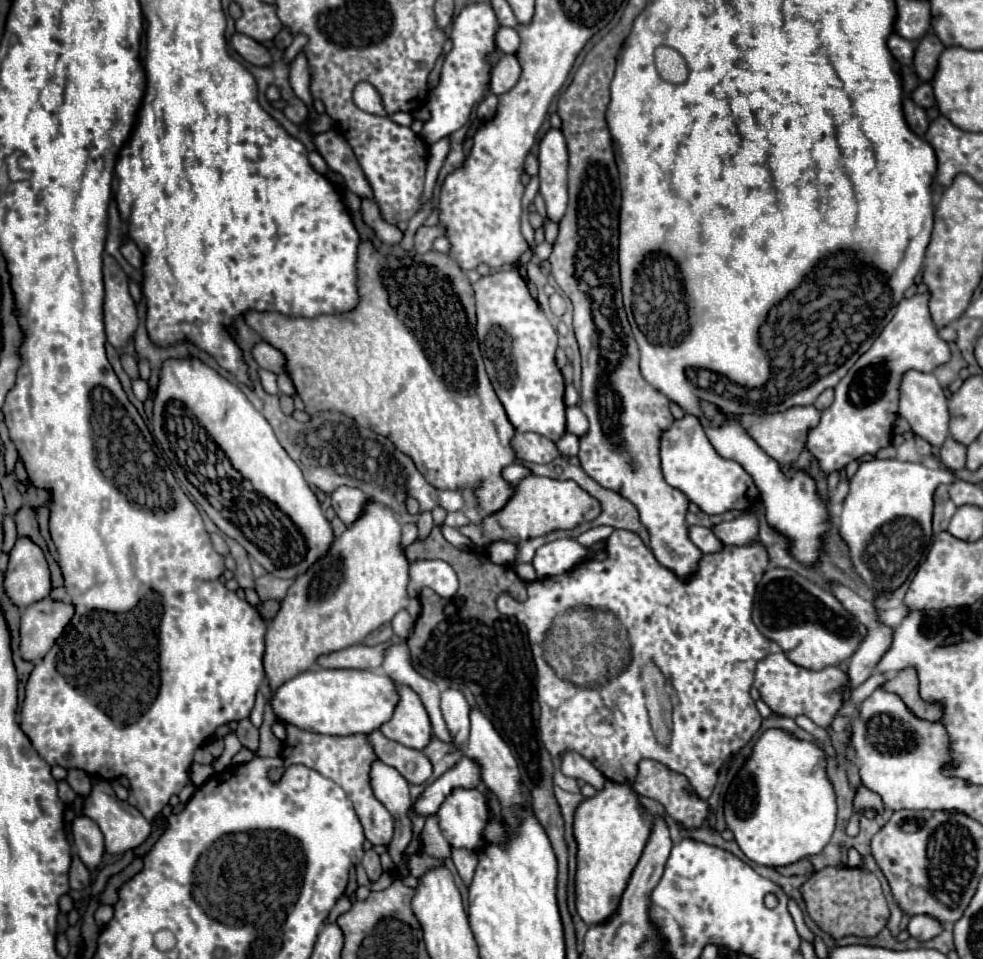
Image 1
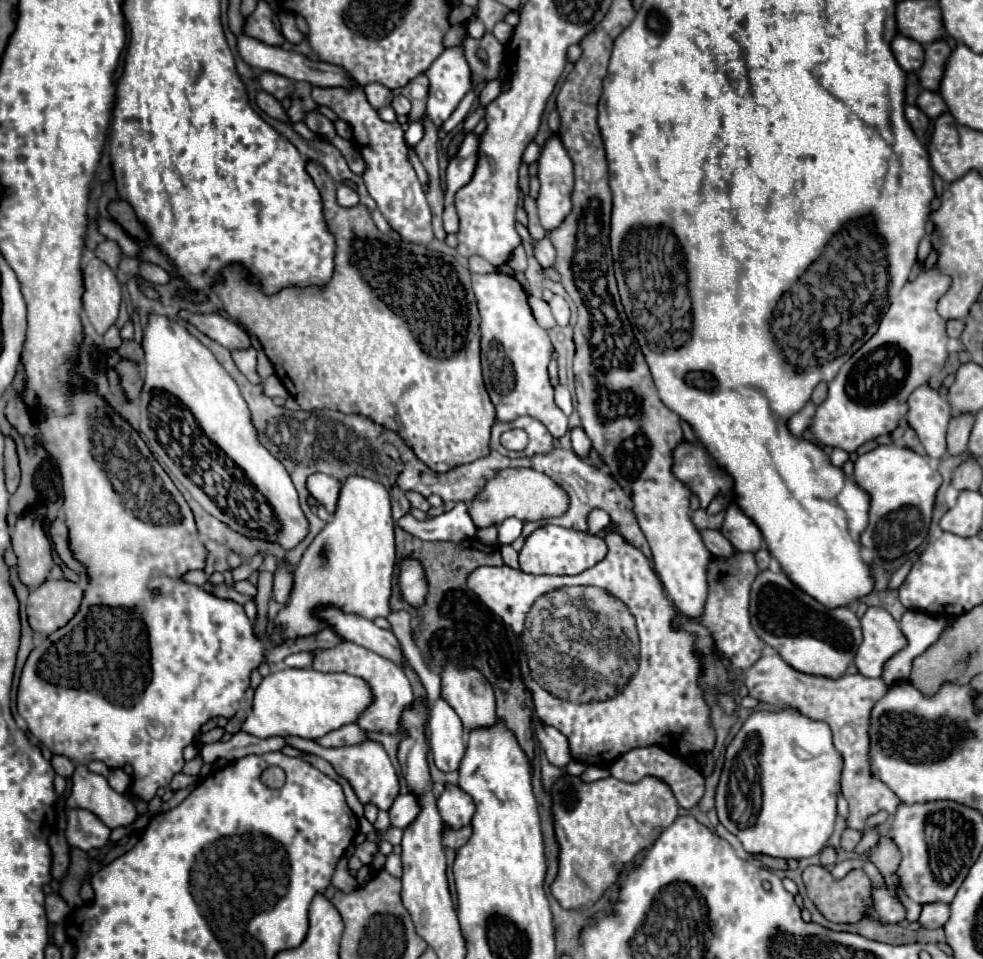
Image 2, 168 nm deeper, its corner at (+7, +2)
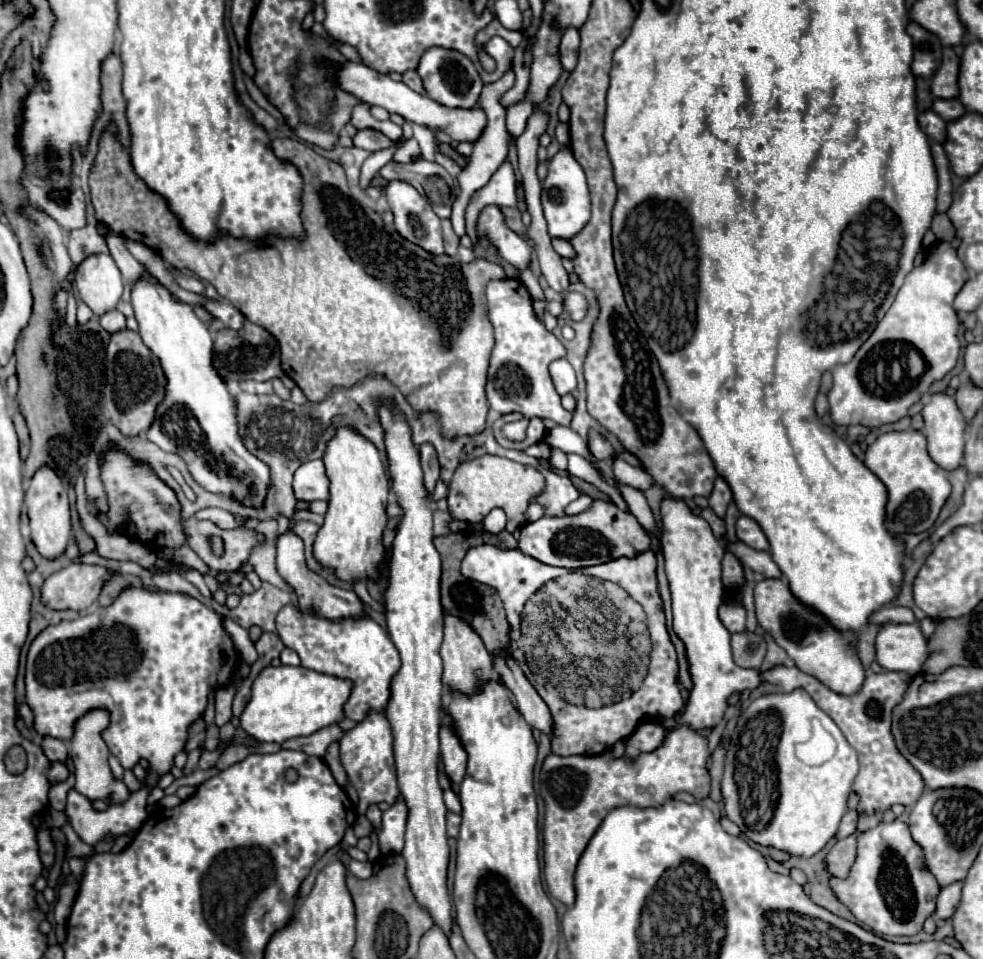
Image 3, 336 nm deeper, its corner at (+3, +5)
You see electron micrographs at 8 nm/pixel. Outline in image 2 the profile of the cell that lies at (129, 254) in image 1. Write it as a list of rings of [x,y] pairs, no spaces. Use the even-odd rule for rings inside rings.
[[[141,262],[139,264],[139,274],[141,274],[143,280],[149,280],[153,284],[167,284],[171,280],[169,274],[161,266],[155,266],[151,262]]]

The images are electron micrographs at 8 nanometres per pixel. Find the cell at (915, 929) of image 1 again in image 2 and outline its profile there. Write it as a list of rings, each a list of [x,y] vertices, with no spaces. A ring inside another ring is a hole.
[[[941,902],[925,904],[921,910],[921,916],[919,916],[921,928],[929,928],[929,930],[941,928],[947,920],[949,920],[949,906],[941,904]]]

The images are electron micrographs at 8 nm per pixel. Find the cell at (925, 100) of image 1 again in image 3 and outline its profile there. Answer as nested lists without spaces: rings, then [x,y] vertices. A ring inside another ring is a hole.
[[[935,99],[933,103],[933,111],[939,113],[947,123],[959,119],[965,113],[965,107],[961,105],[959,99],[951,99],[951,101],[943,101],[943,99]]]

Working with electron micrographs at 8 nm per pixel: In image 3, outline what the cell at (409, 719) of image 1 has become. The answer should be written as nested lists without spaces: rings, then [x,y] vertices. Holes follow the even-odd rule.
[[[287,605],[277,615],[277,633],[285,647],[293,649],[301,657],[301,665],[305,669],[349,679],[353,683],[351,695],[343,705],[345,717],[361,721],[369,709],[385,709],[391,695],[391,679],[399,671],[401,659],[387,631],[373,617],[365,615],[331,621],[315,611],[301,611],[295,605]]]

